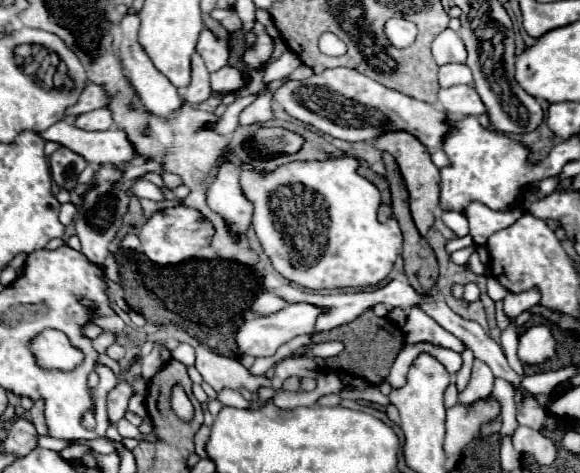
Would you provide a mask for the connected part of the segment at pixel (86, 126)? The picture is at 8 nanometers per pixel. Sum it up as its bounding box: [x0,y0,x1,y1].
[75,108,113,130]

